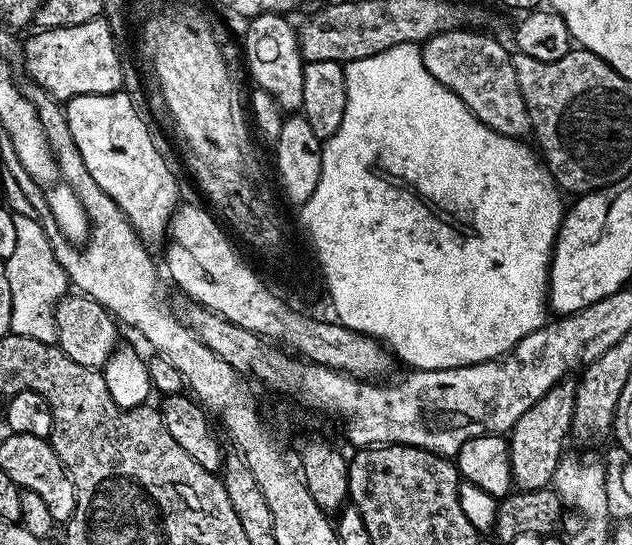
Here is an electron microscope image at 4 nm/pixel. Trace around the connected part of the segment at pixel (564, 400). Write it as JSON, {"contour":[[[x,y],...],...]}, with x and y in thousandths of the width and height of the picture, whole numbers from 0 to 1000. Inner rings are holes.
{"contour":[[[905,694],[877,706],[862,727],[851,730],[851,738],[845,738],[845,745],[839,745],[839,752],[832,752],[832,760],[826,760],[826,767],[820,767],[802,802],[810,884],[821,901],[837,903],[872,890],[873,872],[896,829],[892,806],[900,806],[905,789],[911,706],[913,699]]]}

